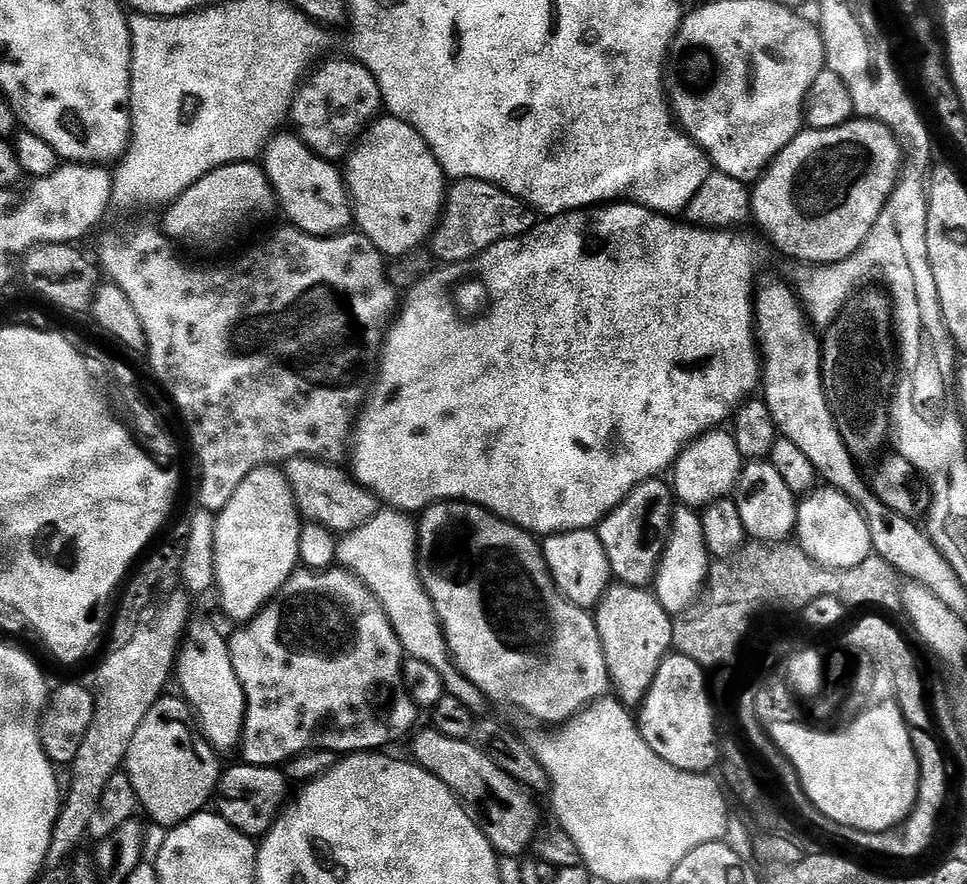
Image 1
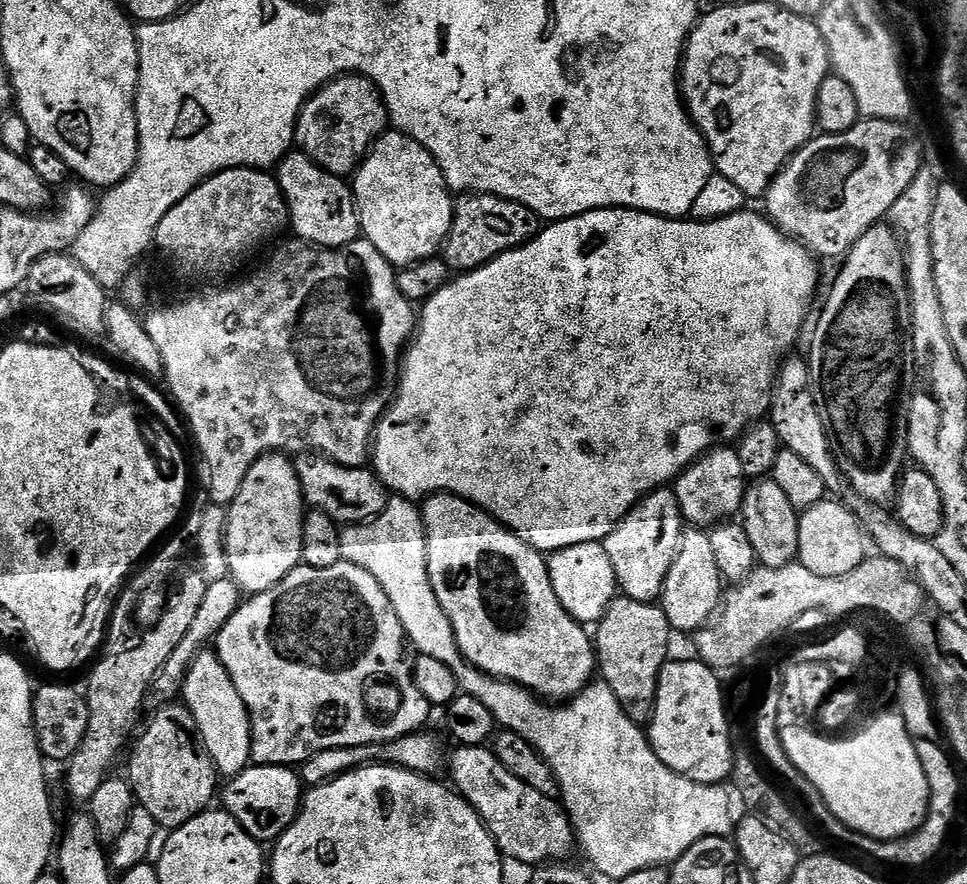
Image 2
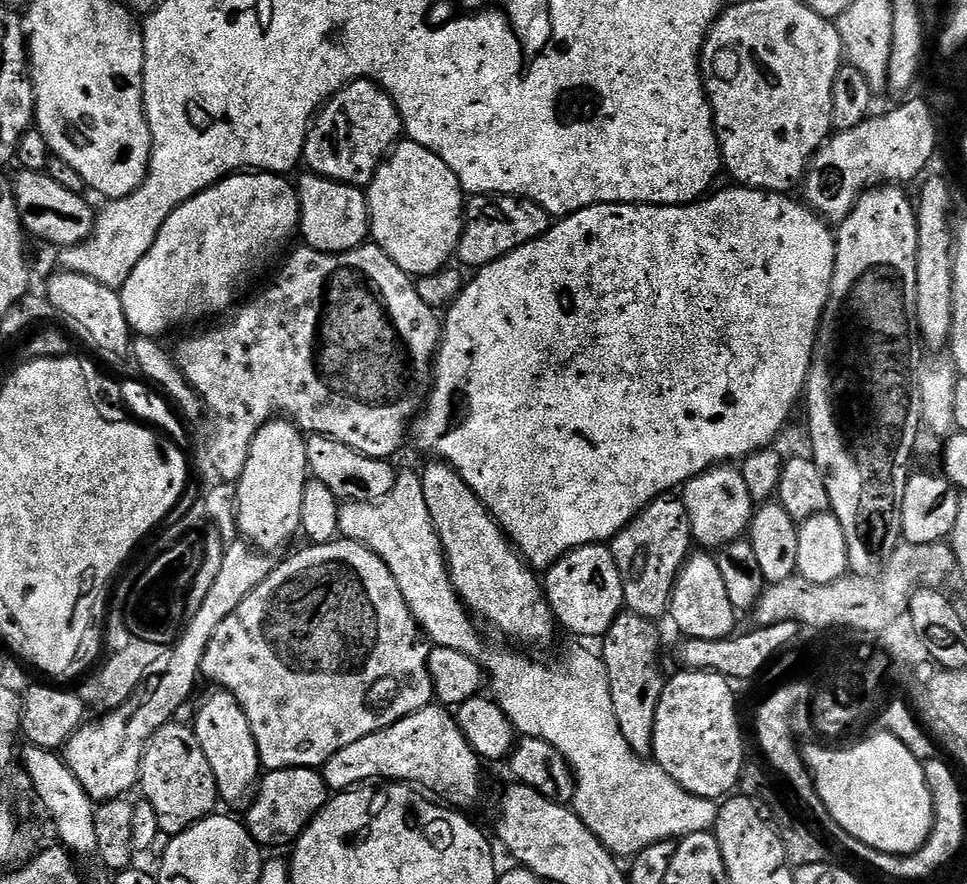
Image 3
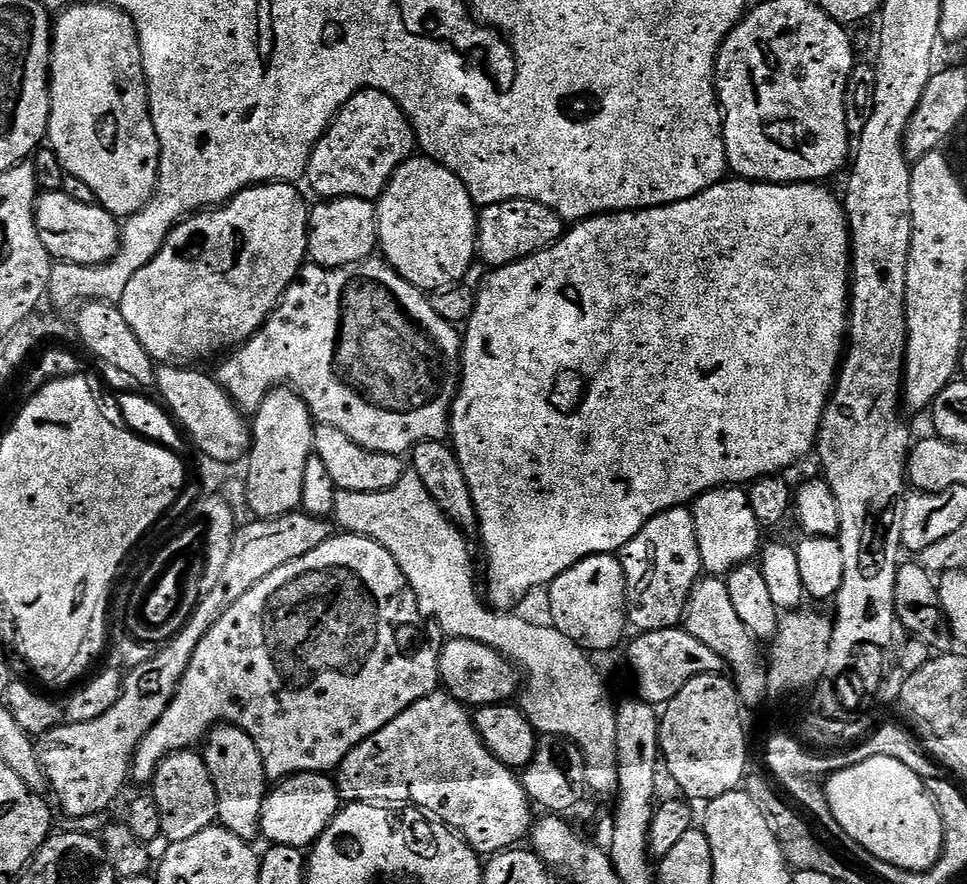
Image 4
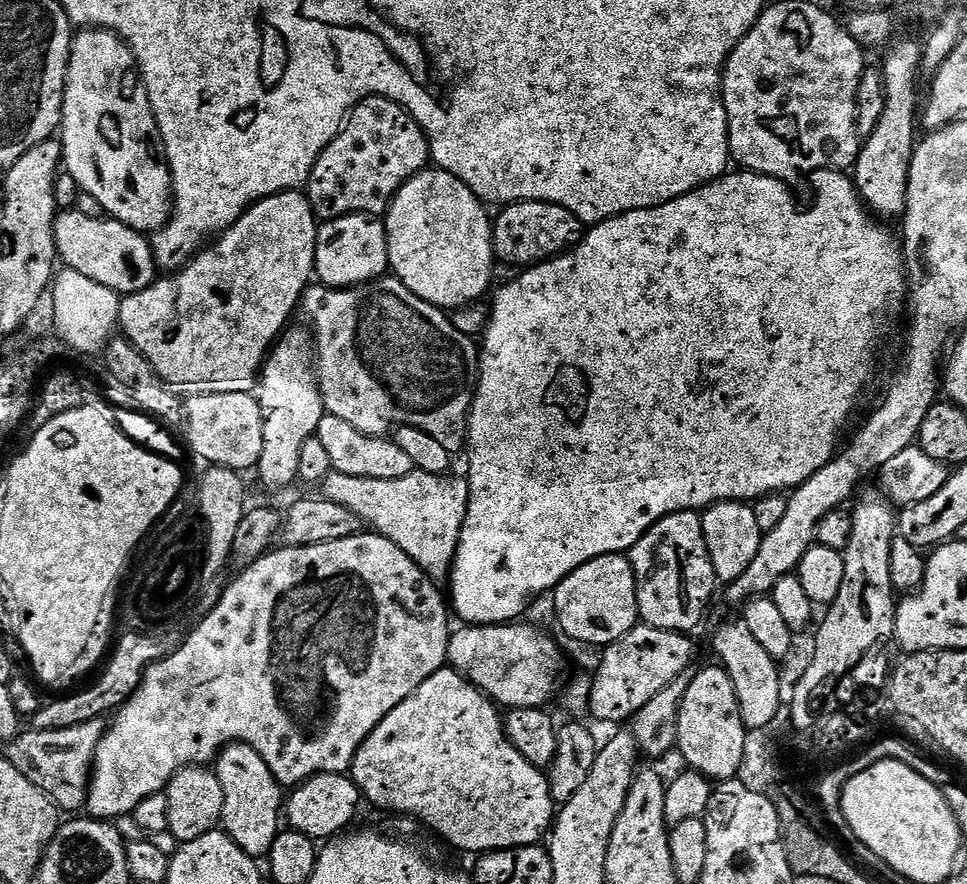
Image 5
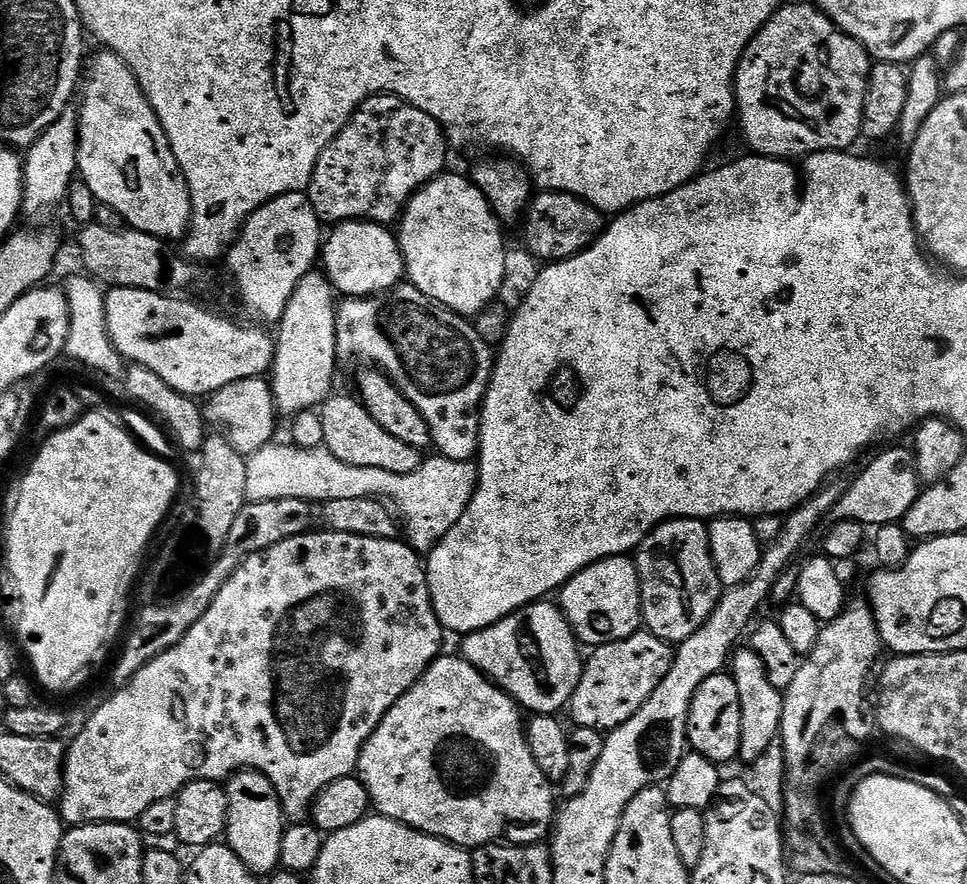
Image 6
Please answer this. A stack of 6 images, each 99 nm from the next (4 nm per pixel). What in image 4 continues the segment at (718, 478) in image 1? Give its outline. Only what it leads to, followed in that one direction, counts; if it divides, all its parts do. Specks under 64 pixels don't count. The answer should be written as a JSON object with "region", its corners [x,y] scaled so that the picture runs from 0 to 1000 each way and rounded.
{"region":[[[750,550],[736,552],[733,557],[727,557],[715,571],[718,586],[718,600],[722,609],[722,627],[724,628],[724,641],[733,653],[749,654],[754,647],[758,647],[763,640],[781,635],[788,620],[788,598],[784,586],[780,586],[780,576],[776,572],[776,563],[772,555],[765,550]]]}

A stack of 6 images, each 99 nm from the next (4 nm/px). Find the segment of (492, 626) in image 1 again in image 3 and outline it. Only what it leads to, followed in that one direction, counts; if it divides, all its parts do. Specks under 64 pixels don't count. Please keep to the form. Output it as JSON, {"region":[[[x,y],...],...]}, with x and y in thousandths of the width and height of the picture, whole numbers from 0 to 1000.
{"region":[[[443,524],[447,525],[441,526],[434,534],[436,560],[441,563],[441,577],[445,577],[445,586],[451,596],[455,615],[459,619],[459,636],[463,640],[463,653],[467,656],[472,673],[489,698],[510,706],[527,723],[535,724],[538,729],[569,727],[571,718],[577,715],[577,707],[555,648],[543,637],[529,612],[521,605],[521,598],[514,593],[504,572],[492,562],[490,554],[482,550],[478,540],[461,524]]]}

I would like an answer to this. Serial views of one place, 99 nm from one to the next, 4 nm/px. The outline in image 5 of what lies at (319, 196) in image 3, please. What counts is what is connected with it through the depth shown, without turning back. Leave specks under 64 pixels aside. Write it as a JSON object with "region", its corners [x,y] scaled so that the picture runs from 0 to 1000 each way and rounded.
{"region":[[[376,241],[334,250],[327,264],[327,307],[336,322],[359,326],[391,317],[402,307],[401,259],[396,248]]]}

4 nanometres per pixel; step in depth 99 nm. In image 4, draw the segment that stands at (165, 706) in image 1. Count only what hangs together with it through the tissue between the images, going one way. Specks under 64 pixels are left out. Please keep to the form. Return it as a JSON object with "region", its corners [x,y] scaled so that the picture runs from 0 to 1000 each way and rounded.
{"region":[[[191,848],[172,856],[155,883],[155,898],[161,904],[163,921],[168,925],[165,943],[171,951],[192,952],[192,948],[201,948],[201,943],[209,943],[209,939],[224,931],[225,898],[206,850]]]}

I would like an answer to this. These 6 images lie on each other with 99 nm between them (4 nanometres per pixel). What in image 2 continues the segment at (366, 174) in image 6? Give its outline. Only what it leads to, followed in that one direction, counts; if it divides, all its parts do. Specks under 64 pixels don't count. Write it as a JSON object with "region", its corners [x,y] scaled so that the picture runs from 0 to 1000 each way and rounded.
{"region":[[[353,84],[315,113],[310,132],[306,135],[306,158],[314,173],[331,190],[346,199],[360,201],[372,189],[389,157],[402,145],[401,121],[397,119],[397,109],[389,94],[375,84]]]}

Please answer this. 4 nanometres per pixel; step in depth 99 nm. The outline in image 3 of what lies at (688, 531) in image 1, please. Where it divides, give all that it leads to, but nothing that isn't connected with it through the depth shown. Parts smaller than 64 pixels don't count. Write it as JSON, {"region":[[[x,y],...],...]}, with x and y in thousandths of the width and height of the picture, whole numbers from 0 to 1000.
{"region":[[[713,628],[703,644],[699,662],[695,665],[693,698],[711,722],[727,724],[751,724],[762,714],[761,697],[763,689],[755,681],[751,672],[751,658],[747,658],[747,645],[743,645],[739,628]]]}

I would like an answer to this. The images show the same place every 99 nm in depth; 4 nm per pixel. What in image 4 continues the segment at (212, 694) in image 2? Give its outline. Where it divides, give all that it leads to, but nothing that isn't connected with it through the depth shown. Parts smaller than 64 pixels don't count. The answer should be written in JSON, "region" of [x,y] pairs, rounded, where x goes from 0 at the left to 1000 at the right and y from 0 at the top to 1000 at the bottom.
{"region":[[[233,819],[215,829],[209,854],[225,898],[223,922],[226,931],[246,948],[264,951],[264,946],[271,941],[275,902],[279,895],[279,883],[273,874],[273,863],[271,853],[267,853],[267,844],[263,844],[259,830],[240,819]]]}

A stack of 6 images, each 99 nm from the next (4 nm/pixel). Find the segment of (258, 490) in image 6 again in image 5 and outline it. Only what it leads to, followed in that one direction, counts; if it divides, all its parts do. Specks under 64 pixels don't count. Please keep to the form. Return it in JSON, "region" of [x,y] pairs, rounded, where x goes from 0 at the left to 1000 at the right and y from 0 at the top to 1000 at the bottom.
{"region":[[[427,532],[416,541],[392,543],[391,541],[374,541],[344,533],[334,543],[334,552],[334,564],[350,568],[350,572],[358,572],[362,578],[370,580],[373,589],[382,598],[403,609],[403,613],[407,613],[407,618],[420,622],[420,627],[424,627],[426,635],[448,656],[458,657],[458,652],[460,655],[466,648],[467,637],[472,635],[478,595],[484,580],[484,545],[479,537],[467,540],[467,536]]]}

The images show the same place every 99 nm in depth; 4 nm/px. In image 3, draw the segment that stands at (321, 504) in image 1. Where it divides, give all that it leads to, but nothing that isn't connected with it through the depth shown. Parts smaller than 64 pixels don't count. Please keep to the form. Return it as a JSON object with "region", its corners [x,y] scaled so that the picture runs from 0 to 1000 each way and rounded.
{"region":[[[320,492],[316,497],[316,518],[319,519],[320,535],[326,543],[333,545],[353,568],[383,568],[385,570],[388,566],[394,566],[403,560],[410,549],[412,534],[411,531],[404,529],[401,520],[375,516],[374,512],[368,511],[362,505],[340,493]]]}

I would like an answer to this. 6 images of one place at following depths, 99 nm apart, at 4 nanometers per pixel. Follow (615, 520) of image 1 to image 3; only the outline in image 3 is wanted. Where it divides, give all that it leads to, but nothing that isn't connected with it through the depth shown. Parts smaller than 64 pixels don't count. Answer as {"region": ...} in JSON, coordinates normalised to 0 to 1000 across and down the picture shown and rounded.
{"region":[[[692,559],[674,567],[638,604],[631,619],[643,654],[645,688],[669,701],[681,702],[683,696],[692,691],[695,665],[718,620],[706,564]]]}

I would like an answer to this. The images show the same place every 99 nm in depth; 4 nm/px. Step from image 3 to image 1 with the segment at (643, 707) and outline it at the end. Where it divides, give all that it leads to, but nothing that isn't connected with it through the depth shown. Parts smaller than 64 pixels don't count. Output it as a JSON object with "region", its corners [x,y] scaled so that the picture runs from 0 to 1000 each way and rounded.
{"region":[[[634,658],[630,661],[623,672],[619,683],[616,684],[614,700],[618,713],[618,722],[623,726],[623,735],[627,740],[629,773],[636,791],[646,799],[665,796],[672,776],[676,776],[676,762],[680,762],[680,753],[685,753],[685,749],[696,736],[696,698],[680,681],[677,669],[671,667],[669,664],[657,665],[650,661]]]}

